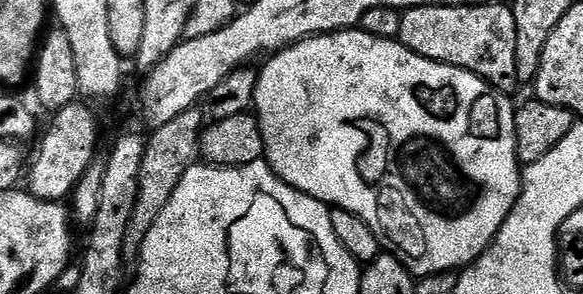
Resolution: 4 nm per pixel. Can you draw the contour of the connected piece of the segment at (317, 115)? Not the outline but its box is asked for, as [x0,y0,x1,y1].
[255,30,523,277]

